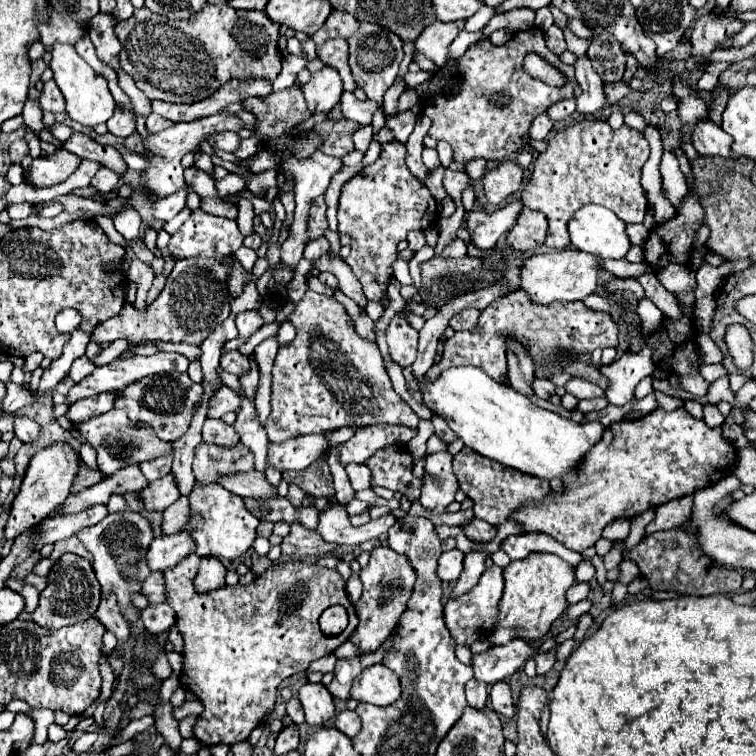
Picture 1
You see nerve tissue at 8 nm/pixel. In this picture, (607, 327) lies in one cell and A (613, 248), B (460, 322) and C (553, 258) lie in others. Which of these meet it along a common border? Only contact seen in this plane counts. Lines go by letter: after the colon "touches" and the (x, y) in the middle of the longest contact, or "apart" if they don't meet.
A: apart
B: touches (473, 327)
C: touches (547, 303)

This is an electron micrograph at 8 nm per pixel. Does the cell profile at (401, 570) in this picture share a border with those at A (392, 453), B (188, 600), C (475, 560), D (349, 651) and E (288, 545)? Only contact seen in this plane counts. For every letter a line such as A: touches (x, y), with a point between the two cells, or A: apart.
A: apart
B: touches (358, 621)
C: apart
D: touches (356, 645)
E: apart

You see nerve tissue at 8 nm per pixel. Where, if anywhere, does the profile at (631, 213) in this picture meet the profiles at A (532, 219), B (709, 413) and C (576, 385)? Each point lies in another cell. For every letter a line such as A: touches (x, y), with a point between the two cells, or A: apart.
A: touches (545, 218)
B: apart
C: apart

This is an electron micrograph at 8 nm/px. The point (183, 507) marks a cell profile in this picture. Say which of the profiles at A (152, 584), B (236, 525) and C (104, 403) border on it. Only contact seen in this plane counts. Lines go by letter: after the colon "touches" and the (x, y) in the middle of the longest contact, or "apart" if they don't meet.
A: apart
B: touches (189, 504)
C: apart

